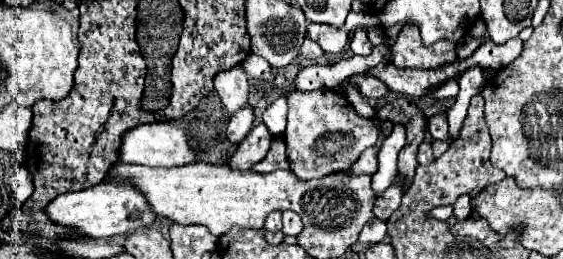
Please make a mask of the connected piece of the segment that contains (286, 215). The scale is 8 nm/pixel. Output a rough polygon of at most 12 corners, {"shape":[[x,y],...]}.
{"shape":[[282,211],[282,233],[298,235],[302,231],[300,215]]}

